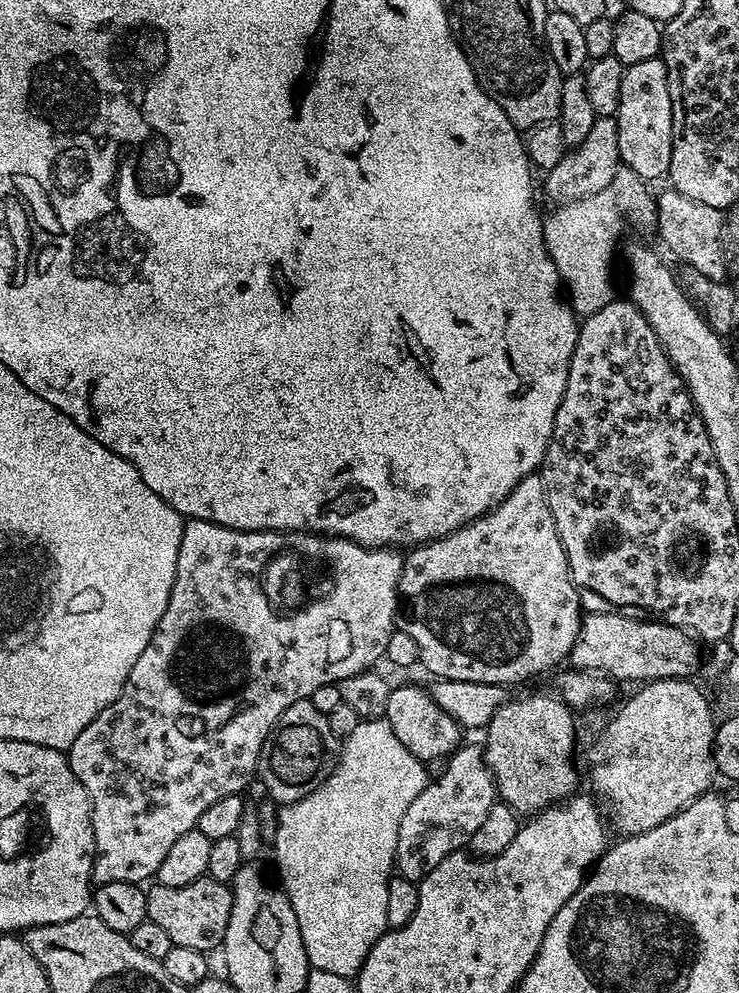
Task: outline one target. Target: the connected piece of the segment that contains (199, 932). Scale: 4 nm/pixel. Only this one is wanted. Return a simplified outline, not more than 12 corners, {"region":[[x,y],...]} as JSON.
{"region":[[229,885],[147,889],[148,919],[172,945],[205,954],[223,945]]}

